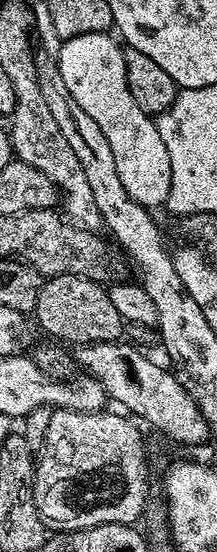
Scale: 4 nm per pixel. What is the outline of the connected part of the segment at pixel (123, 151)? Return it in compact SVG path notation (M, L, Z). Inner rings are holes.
M98 31L81 33L81 37L66 40L62 46L57 54L61 81L65 81L73 101L77 101L77 105L97 121L101 133L105 133L125 193L129 193L137 205L148 209L162 208L171 189L169 149L165 149L165 141L161 141L156 120L146 115L141 105L133 101L133 93L129 93L120 40L114 34Z

